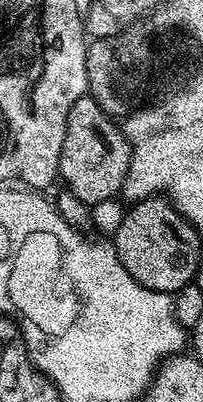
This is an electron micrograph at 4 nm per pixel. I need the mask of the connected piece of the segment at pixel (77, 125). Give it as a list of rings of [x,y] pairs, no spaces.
[[[81,96],[79,102],[71,106],[71,114],[67,114],[67,130],[63,134],[63,150],[59,154],[59,176],[62,181],[65,179],[64,187],[69,188],[71,194],[79,198],[79,202],[86,204],[89,200],[94,200],[97,206],[104,205],[105,200],[111,199],[116,192],[118,195],[124,189],[130,162],[129,139],[125,137],[118,121],[108,116],[93,96]]]

